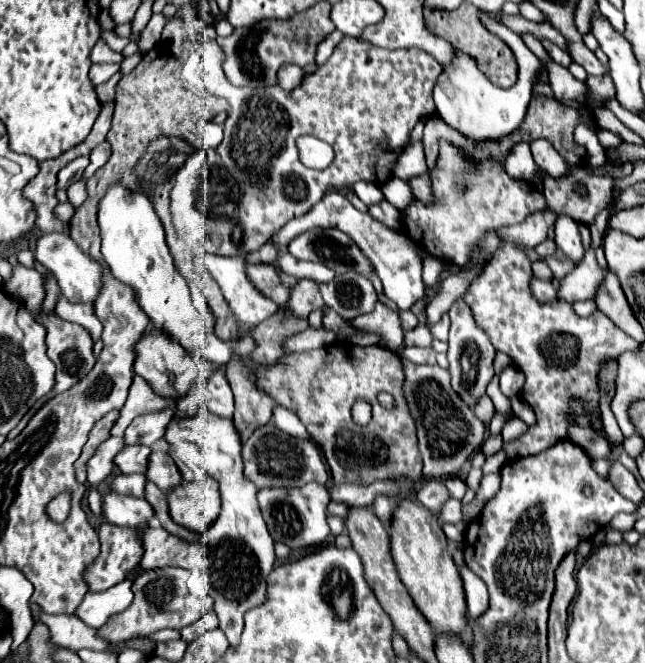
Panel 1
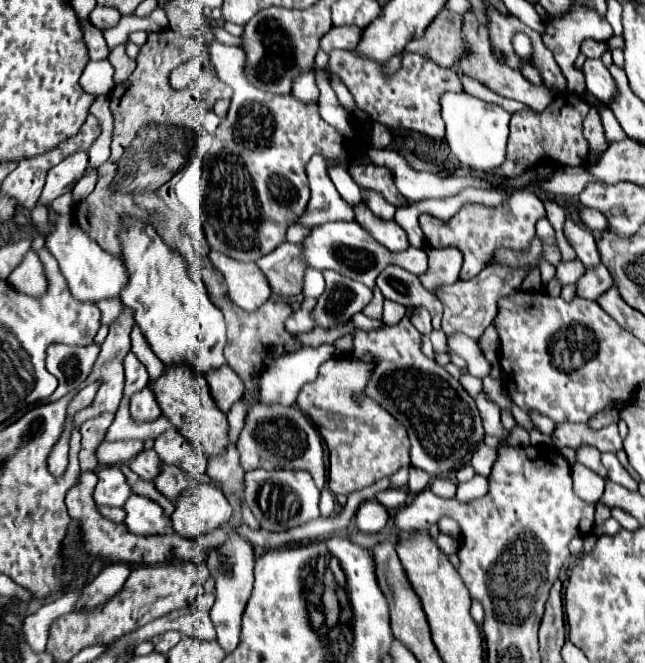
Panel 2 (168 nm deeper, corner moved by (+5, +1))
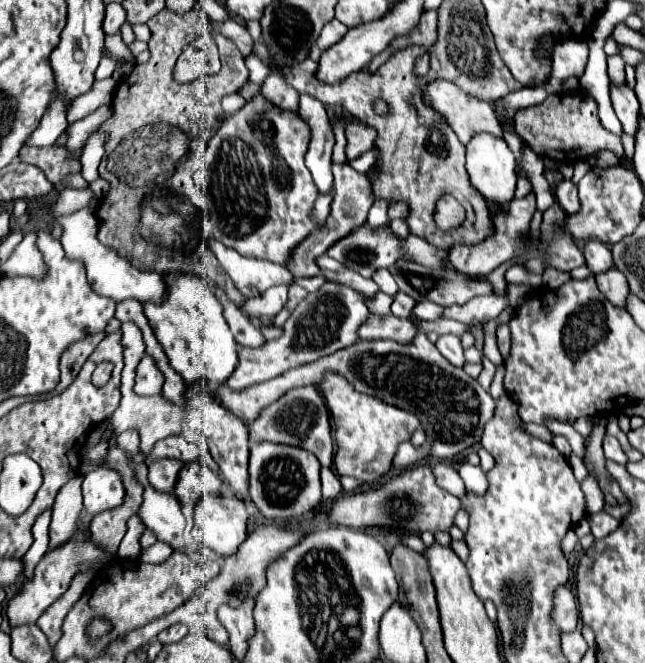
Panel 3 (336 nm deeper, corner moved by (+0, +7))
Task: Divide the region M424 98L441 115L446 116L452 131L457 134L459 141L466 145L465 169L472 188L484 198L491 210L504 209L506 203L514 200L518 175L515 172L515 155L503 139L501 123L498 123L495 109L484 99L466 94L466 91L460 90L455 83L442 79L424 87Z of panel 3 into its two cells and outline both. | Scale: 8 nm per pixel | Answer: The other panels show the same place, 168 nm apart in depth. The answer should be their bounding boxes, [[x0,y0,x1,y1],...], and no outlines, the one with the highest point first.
[[424,79,503,145],[465,133,518,211]]

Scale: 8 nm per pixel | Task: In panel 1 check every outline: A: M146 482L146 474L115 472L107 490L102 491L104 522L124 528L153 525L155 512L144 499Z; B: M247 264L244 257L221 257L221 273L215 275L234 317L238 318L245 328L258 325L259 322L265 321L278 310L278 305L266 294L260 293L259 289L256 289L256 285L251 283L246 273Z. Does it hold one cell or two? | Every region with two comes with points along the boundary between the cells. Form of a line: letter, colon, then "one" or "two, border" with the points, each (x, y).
A: two, border (106, 490), (125, 494), (143, 498)
B: one

